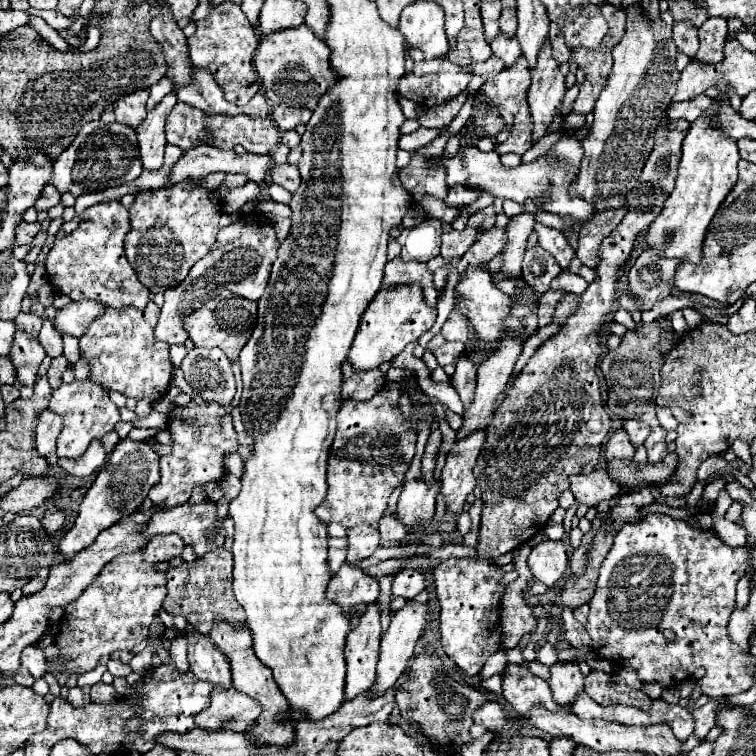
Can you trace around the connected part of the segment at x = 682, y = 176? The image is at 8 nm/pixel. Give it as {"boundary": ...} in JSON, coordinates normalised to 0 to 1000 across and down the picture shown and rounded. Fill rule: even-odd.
{"boundary":[[[934,146],[910,172],[902,193],[902,212],[897,220],[894,233],[894,249],[881,262],[876,283],[862,294],[857,310],[854,310],[854,325],[878,328],[878,336],[886,336],[892,341],[899,341],[902,347],[926,347],[931,310],[937,304],[937,294],[958,267],[958,262],[966,257],[966,251],[974,246],[976,235],[976,193],[974,185],[952,175],[942,167],[942,156],[950,151],[950,146]],[[881,304],[892,304],[889,317],[881,315]]]}

